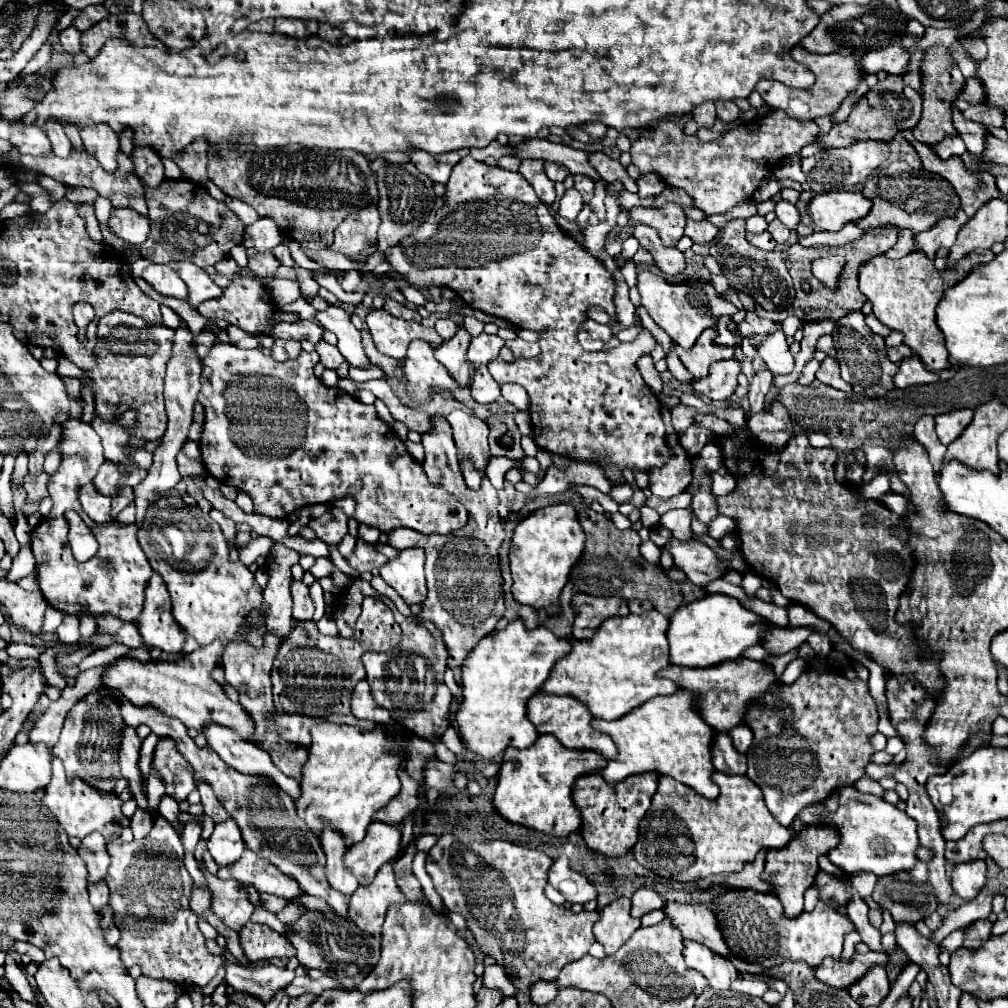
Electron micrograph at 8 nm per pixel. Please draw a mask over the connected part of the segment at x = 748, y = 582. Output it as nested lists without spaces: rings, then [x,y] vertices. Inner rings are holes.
[[[748,571],[748,573],[744,575],[744,579],[742,579],[742,587],[744,587],[744,591],[746,591],[748,595],[754,595],[754,593],[762,587],[762,579],[760,579],[758,575],[754,575],[752,571]]]

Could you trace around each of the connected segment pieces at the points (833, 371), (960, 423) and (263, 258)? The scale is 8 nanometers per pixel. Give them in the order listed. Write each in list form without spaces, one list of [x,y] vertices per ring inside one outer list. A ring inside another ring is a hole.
[[[826,357],[816,373],[816,379],[820,379],[822,383],[826,385],[832,385],[834,389],[840,389],[840,391],[852,391],[852,387],[840,377],[840,369],[838,369],[838,363],[834,357]]]
[[[958,409],[944,415],[936,415],[936,433],[944,445],[950,445],[972,421],[972,409]]]
[[[248,249],[248,269],[256,275],[274,275],[278,269],[278,259],[274,259],[272,251],[254,251]]]

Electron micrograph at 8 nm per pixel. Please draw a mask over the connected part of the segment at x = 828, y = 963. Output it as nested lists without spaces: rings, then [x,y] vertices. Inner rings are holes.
[[[868,951],[866,955],[854,953],[850,961],[828,957],[816,969],[816,977],[832,989],[846,989],[850,983],[854,983],[854,979],[858,979],[858,975],[862,975],[862,971],[866,971],[866,967],[874,963],[886,965],[886,961],[888,961],[888,955],[876,955],[872,951]]]

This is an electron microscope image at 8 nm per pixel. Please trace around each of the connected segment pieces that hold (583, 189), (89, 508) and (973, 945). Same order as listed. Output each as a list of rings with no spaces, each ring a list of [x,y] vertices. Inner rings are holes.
[[[576,175],[574,177],[574,187],[578,189],[578,193],[582,195],[582,199],[588,203],[594,195],[594,181],[592,179],[586,179],[584,175]]]
[[[92,483],[80,487],[80,503],[92,521],[96,521],[96,523],[108,523],[110,521],[112,499],[100,495]]]
[[[980,919],[978,923],[972,923],[966,929],[966,939],[964,939],[964,947],[968,949],[978,949],[984,945],[986,939],[992,937],[992,923],[988,919]]]

